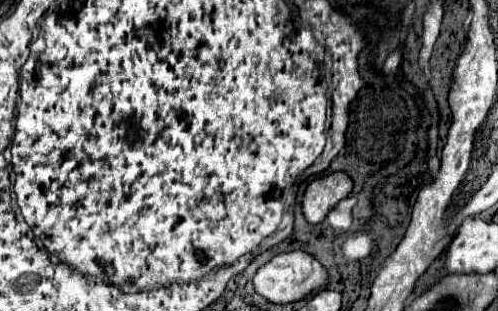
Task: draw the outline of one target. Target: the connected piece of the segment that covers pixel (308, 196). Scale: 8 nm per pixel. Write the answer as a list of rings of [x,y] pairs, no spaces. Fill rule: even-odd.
[[[332,172],[310,182],[300,204],[306,222],[310,224],[322,222],[330,208],[336,206],[342,198],[346,198],[350,190],[352,180],[344,172]]]

